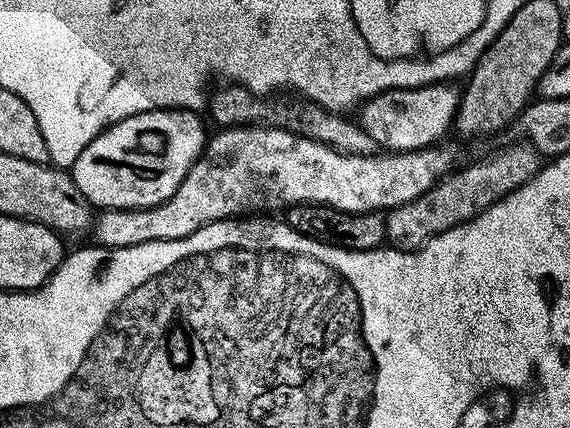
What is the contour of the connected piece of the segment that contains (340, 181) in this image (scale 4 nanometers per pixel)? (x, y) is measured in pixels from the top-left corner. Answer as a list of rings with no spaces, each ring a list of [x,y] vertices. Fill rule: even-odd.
[[[240,125],[216,130],[208,138],[199,160],[189,169],[185,181],[181,181],[177,193],[156,207],[140,211],[103,211],[94,220],[94,242],[101,247],[132,247],[138,243],[169,241],[189,237],[206,223],[221,219],[243,217],[248,213],[271,213],[274,207],[286,209],[301,203],[320,203],[349,213],[366,211],[389,212],[421,197],[434,183],[439,182],[456,166],[455,151],[444,145],[423,147],[419,151],[393,151],[371,155],[348,155],[331,148],[321,141],[286,131],[280,127]]]

